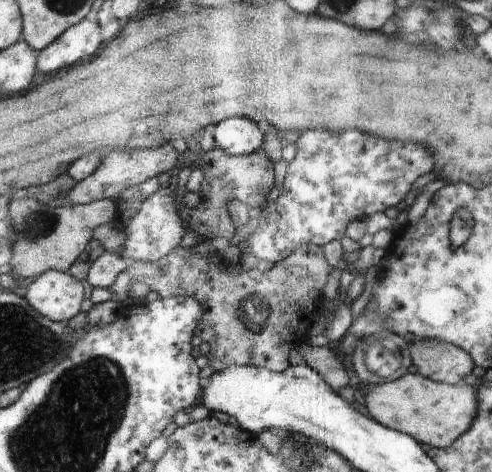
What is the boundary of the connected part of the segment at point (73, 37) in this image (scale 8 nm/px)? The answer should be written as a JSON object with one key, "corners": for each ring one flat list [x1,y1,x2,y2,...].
{"corners":[[83,19,39,51,38,69,48,75,62,67,70,67,84,57,92,57,100,45,100,25,96,21]]}

